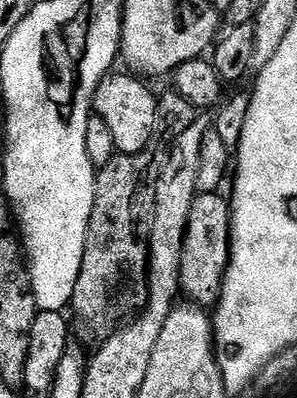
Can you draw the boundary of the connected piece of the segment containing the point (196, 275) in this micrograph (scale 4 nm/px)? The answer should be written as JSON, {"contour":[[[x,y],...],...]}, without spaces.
{"contour":[[[197,193],[190,208],[190,220],[184,237],[182,260],[180,261],[180,287],[189,303],[201,308],[215,307],[220,289],[224,283],[224,273],[228,271],[228,255],[232,244],[232,208],[223,193]]]}

